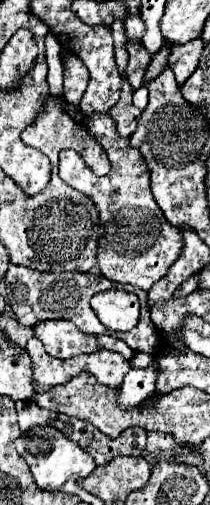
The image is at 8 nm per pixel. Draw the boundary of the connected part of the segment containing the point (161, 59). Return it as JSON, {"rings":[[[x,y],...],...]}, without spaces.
{"rings":[[[166,45],[166,47],[152,59],[152,65],[150,65],[150,79],[152,79],[160,69],[164,69],[164,67],[168,65],[168,49],[170,49],[170,45]]]}

